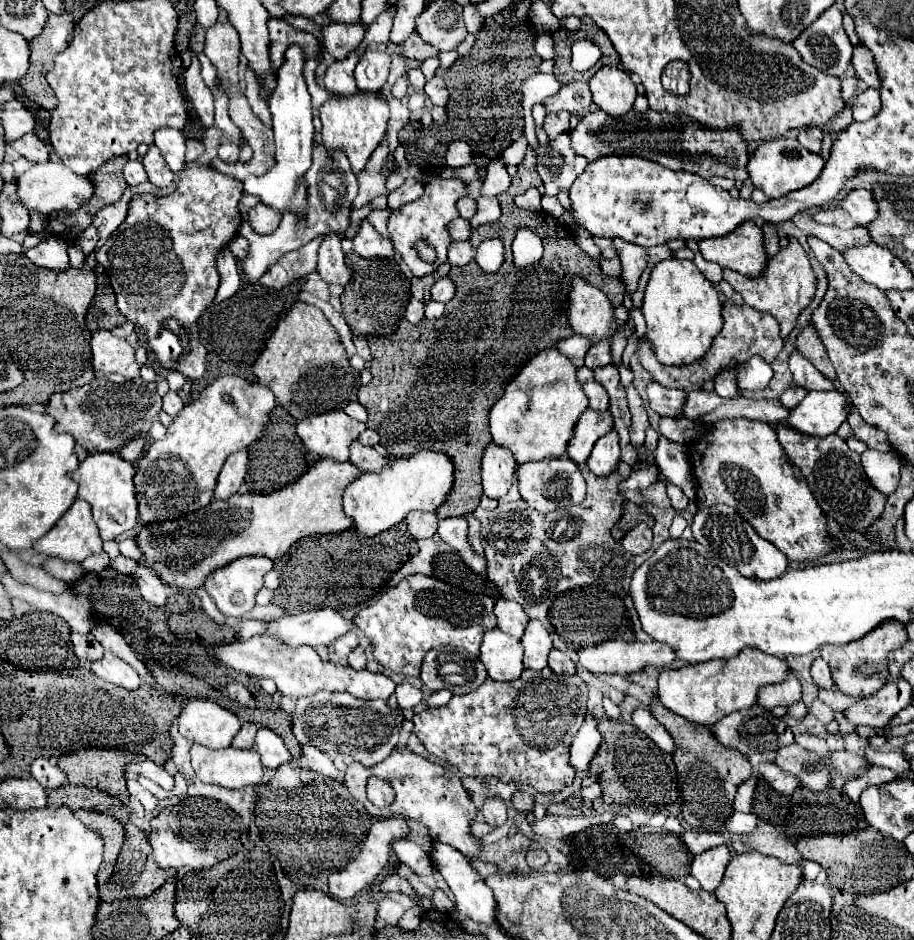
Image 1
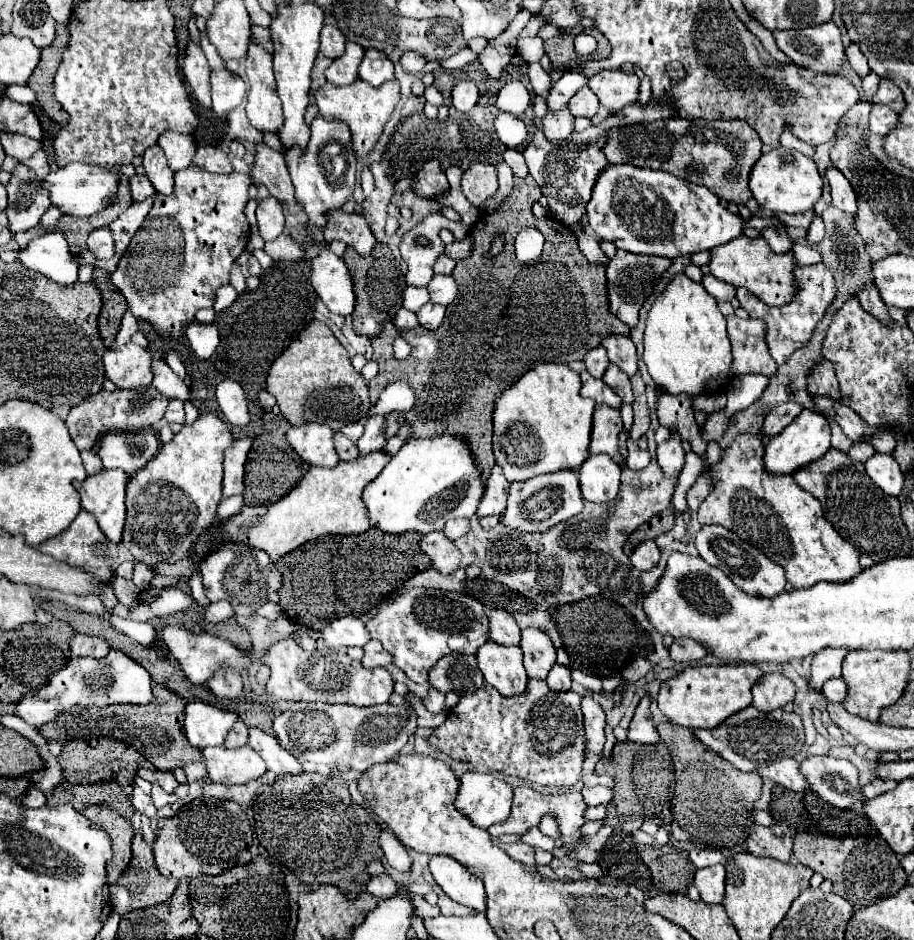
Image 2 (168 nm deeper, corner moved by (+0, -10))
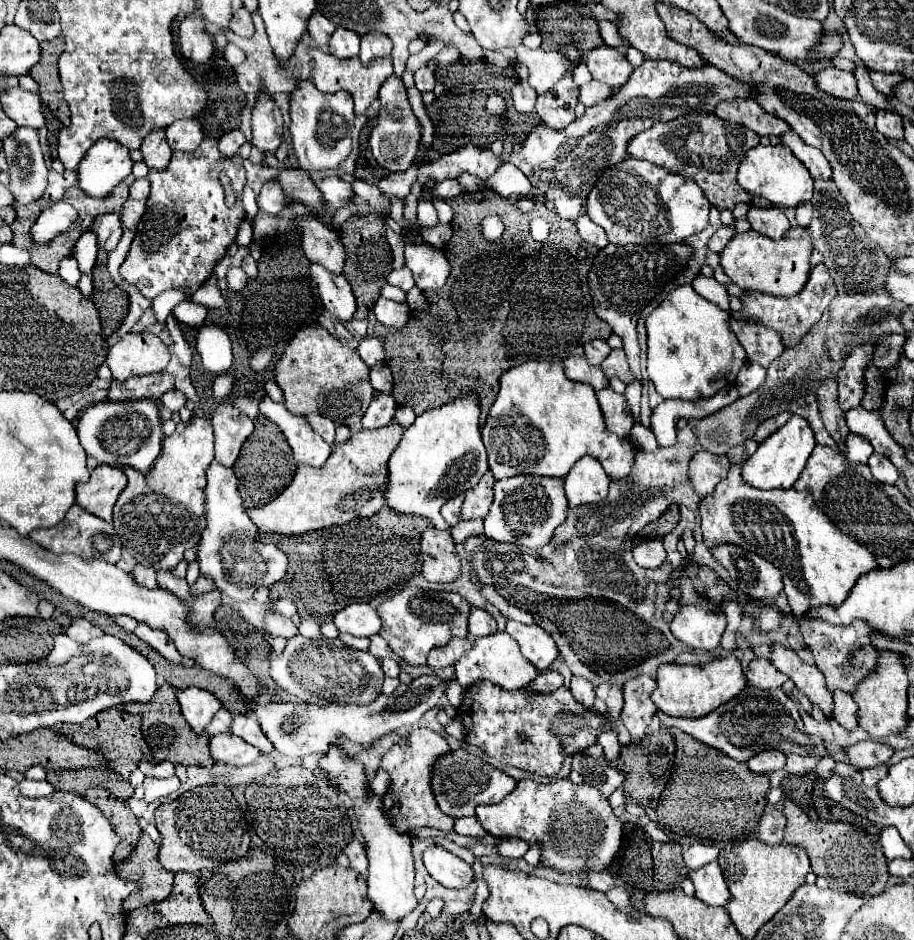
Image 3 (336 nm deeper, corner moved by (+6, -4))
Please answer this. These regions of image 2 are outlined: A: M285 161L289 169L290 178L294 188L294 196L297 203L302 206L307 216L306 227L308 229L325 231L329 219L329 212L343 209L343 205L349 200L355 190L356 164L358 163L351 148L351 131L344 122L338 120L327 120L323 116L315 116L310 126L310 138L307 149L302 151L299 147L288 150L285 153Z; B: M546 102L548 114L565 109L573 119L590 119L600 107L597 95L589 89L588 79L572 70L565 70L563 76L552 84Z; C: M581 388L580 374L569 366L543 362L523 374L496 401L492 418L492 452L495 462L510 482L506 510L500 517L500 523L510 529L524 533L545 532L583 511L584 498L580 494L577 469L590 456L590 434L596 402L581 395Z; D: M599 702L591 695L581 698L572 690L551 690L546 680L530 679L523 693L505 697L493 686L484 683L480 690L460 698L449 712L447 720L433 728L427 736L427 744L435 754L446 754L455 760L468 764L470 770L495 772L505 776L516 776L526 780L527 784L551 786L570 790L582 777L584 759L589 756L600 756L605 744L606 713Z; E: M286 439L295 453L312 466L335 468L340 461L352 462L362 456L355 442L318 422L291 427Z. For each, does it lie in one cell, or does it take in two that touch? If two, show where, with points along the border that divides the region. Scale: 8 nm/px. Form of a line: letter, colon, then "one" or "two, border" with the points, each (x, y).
A: one
B: two, border (587, 85), (583, 85), (566, 102), (564, 108)
C: two, border (576, 470), (574, 468), (562, 468), (510, 483)
D: two, border (582, 698), (580, 700), (580, 710), (585, 738), (582, 750), (584, 758)
E: two, border (334, 431), (333, 445), (340, 460)

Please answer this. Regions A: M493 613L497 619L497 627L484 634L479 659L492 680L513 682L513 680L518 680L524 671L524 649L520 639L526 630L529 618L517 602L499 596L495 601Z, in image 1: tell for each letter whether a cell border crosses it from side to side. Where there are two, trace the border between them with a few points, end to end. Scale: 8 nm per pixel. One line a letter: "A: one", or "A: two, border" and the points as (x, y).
A: two, border (495, 627), (507, 633), (519, 639)

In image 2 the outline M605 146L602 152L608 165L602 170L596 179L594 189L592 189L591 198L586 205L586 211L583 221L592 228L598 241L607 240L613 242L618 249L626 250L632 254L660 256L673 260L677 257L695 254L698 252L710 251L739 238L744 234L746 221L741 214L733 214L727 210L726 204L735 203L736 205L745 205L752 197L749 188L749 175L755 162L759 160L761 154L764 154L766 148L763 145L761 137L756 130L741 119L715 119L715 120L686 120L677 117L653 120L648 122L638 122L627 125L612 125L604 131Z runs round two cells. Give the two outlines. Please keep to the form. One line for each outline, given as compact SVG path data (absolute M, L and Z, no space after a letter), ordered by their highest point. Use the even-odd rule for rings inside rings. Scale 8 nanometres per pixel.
M677 117L638 122L627 125L612 125L604 131L605 146L602 152L608 165L631 164L651 170L663 170L677 178L694 182L709 189L721 201L745 205L752 197L749 175L755 162L766 148L756 130L741 119L686 120Z
M631 164L607 165L596 179L586 205L584 222L598 241L613 242L632 254L677 257L710 251L744 234L746 221L733 214L704 186L663 170Z

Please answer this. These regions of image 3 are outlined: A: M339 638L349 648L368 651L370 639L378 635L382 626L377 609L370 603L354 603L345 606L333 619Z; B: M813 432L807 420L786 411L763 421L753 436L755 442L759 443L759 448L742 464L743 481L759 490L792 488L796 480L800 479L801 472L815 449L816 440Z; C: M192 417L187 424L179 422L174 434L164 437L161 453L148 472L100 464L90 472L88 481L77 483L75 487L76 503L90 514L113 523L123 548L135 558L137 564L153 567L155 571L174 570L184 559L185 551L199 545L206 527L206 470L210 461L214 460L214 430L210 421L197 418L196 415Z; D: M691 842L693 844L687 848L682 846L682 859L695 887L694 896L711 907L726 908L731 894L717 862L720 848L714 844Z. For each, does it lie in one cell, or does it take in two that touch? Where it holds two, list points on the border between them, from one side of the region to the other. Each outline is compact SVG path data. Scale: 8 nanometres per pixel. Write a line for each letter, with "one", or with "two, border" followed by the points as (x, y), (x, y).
A: two, border (340, 633), (348, 632), (353, 635), (368, 636), (370, 638)
B: two, border (791, 414), (786, 422), (759, 444)
C: two, border (123, 468), (126, 483), (112, 508), (112, 522)
D: two, border (716, 861), (705, 863), (689, 872)

